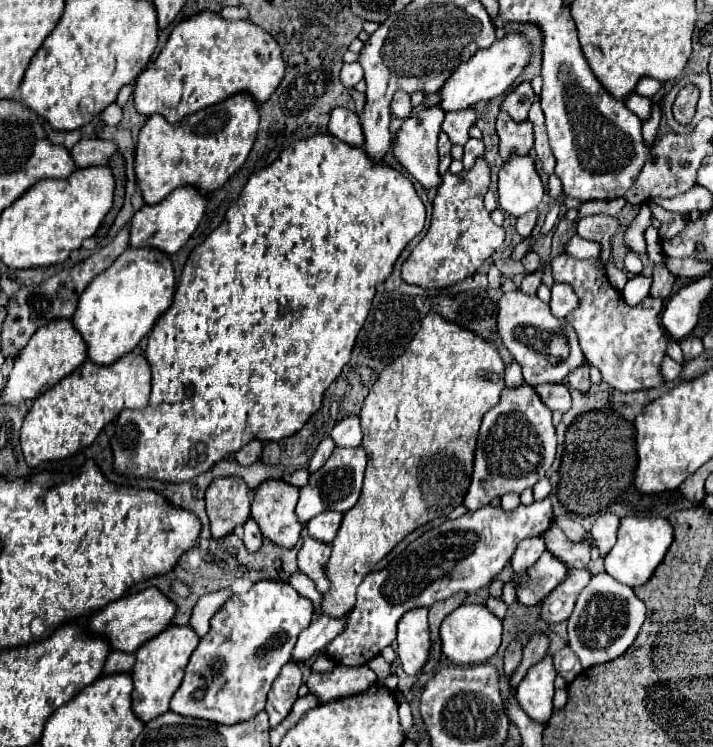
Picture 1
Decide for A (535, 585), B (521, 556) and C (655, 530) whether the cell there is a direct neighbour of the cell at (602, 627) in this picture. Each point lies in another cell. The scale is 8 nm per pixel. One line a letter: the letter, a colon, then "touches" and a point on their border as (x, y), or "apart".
A: apart
B: apart
C: touches (619, 581)

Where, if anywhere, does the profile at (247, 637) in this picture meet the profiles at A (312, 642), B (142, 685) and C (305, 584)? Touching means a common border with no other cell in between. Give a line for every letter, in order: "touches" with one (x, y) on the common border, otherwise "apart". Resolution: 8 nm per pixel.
A: touches (299, 635)
B: touches (184, 674)
C: touches (302, 595)

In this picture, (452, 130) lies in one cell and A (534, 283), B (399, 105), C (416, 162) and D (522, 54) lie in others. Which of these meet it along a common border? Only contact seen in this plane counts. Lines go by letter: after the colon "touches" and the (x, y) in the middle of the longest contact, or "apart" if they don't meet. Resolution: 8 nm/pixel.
A: apart
B: apart
C: touches (442, 121)
D: touches (460, 109)

